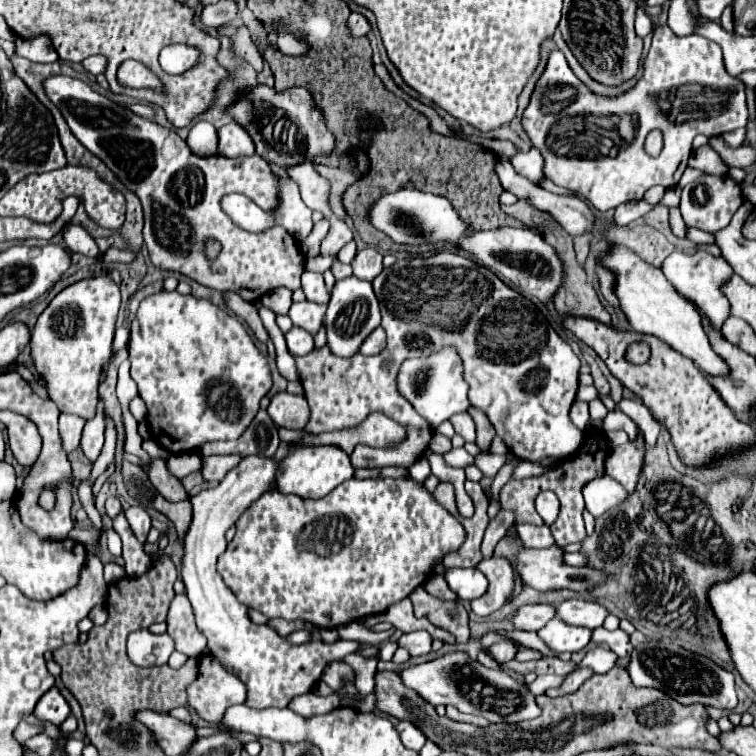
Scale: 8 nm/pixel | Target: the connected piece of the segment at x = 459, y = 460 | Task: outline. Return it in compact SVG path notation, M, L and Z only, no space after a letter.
M452 449L450 453L444 455L444 459L452 467L468 467L468 465L474 465L474 457L470 457L470 453L466 453L464 449Z

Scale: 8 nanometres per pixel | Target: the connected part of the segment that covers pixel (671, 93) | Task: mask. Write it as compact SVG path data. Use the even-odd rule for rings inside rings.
M667 24L654 31L650 51L646 55L644 75L638 85L630 93L614 99L596 97L594 93L590 93L588 87L570 71L564 55L560 51L550 51L546 69L538 79L522 117L522 129L544 157L544 177L584 197L584 201L592 203L592 207L602 213L616 209L626 201L640 201L642 195L654 185L662 185L666 189L676 187L682 171L688 167L688 159L692 155L692 141L698 133L706 137L718 137L732 129L746 127L746 123L748 105L744 83L738 77L726 73L720 47L698 34L678 37ZM622 117L630 117L632 127L618 127L618 121ZM602 119L608 119L608 127L600 127ZM654 129L662 131L664 137L662 153L656 159L646 155L644 151L646 135Z

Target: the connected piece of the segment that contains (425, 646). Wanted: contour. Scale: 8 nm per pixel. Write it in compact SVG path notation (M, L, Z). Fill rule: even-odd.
M414 631L414 633L404 633L398 639L398 647L404 647L412 657L424 655L432 647L432 637L426 631Z

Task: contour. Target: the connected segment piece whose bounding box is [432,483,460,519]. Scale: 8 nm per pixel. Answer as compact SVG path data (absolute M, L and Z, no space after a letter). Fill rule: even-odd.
M440 483L436 489L434 489L434 501L440 503L442 507L446 507L446 511L450 511L450 515L454 515L456 519L460 517L460 513L456 511L456 501L454 501L454 487L452 483Z

